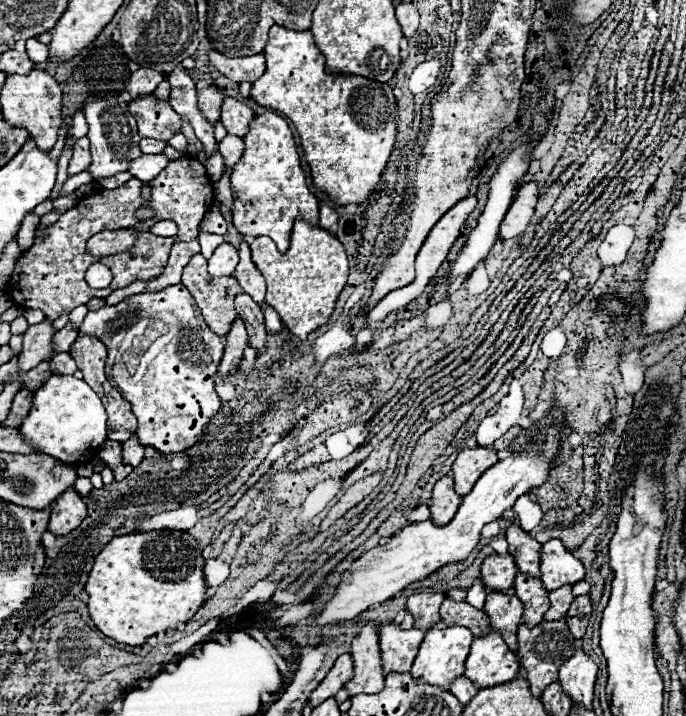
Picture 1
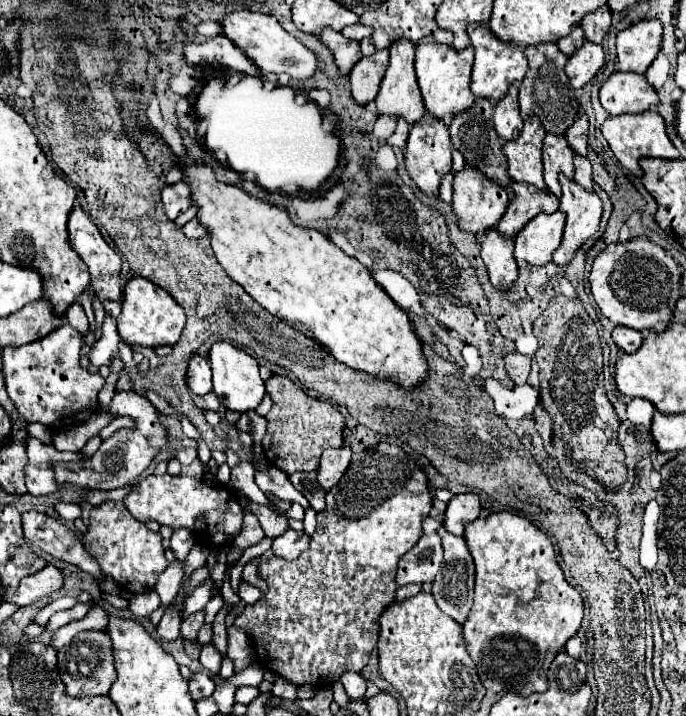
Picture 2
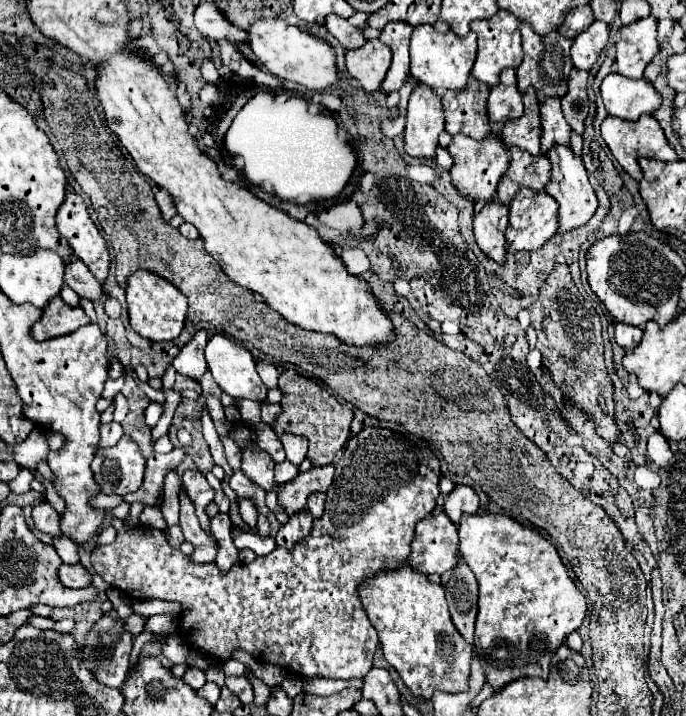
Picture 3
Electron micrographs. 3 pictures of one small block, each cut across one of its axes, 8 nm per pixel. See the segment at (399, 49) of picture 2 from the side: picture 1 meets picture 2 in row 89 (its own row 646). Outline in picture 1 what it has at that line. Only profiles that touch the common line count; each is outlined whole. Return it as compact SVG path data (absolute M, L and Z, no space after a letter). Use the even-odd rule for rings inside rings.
M398 624L380 626L380 650L384 660L384 674L408 672L420 648L424 632L418 628L402 630Z

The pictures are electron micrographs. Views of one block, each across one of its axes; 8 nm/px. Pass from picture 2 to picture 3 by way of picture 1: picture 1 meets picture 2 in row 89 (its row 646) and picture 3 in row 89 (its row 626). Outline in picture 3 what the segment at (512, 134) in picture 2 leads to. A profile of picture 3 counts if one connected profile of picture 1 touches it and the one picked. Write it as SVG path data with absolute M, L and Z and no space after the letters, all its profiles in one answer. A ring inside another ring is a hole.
M506 68L500 74L500 84L492 88L488 98L488 116L492 124L502 126L510 118L520 118L524 112L522 96L516 86L516 70Z

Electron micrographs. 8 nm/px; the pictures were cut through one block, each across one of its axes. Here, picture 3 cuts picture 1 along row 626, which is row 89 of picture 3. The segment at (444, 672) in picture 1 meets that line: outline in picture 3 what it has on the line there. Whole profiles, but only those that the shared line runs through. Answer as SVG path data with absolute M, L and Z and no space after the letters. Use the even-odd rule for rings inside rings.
M416 26L410 42L410 72L420 84L426 84L432 90L446 88L462 92L468 84L472 66L476 56L476 36L474 32L468 32L464 38L458 38L454 32L440 34L430 26Z

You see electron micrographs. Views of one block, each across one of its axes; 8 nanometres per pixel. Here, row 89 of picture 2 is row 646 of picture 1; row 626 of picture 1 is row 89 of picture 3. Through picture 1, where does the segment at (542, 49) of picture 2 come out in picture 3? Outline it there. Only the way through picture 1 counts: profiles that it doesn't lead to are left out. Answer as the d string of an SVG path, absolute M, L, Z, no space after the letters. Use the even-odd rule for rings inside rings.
M526 22L520 24L520 32L522 32L522 48L524 48L524 62L516 68L520 94L524 94L532 86L536 90L540 104L546 98L564 98L568 92L568 76L572 70L572 60L570 60L572 40L560 36L558 32L538 36L532 32L530 24L526 24ZM562 62L566 62L566 66L562 66Z

